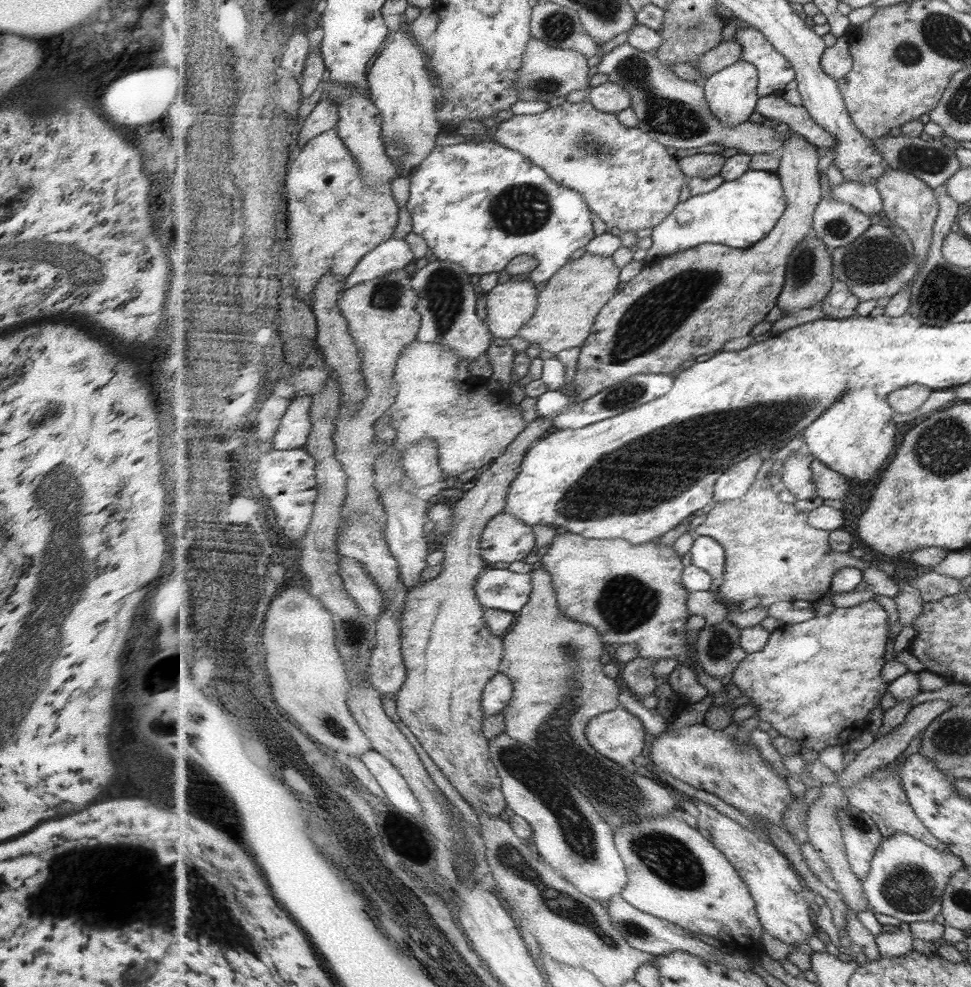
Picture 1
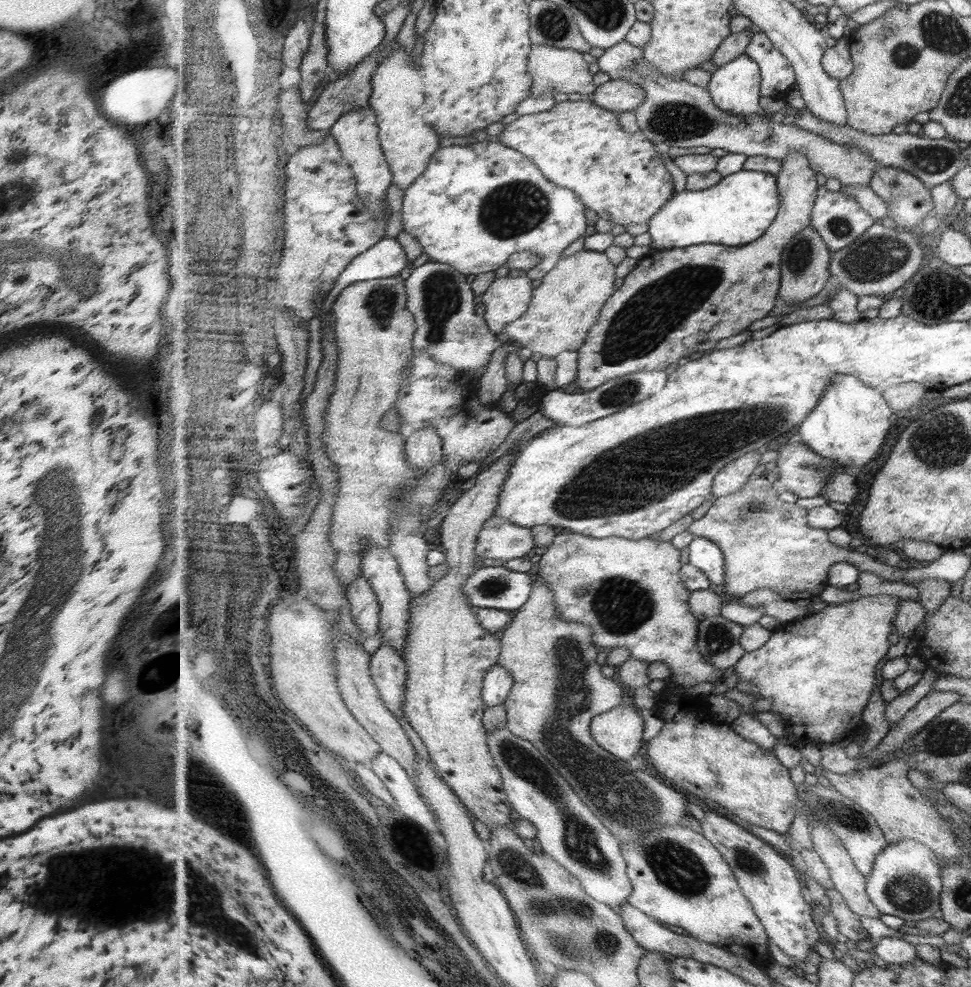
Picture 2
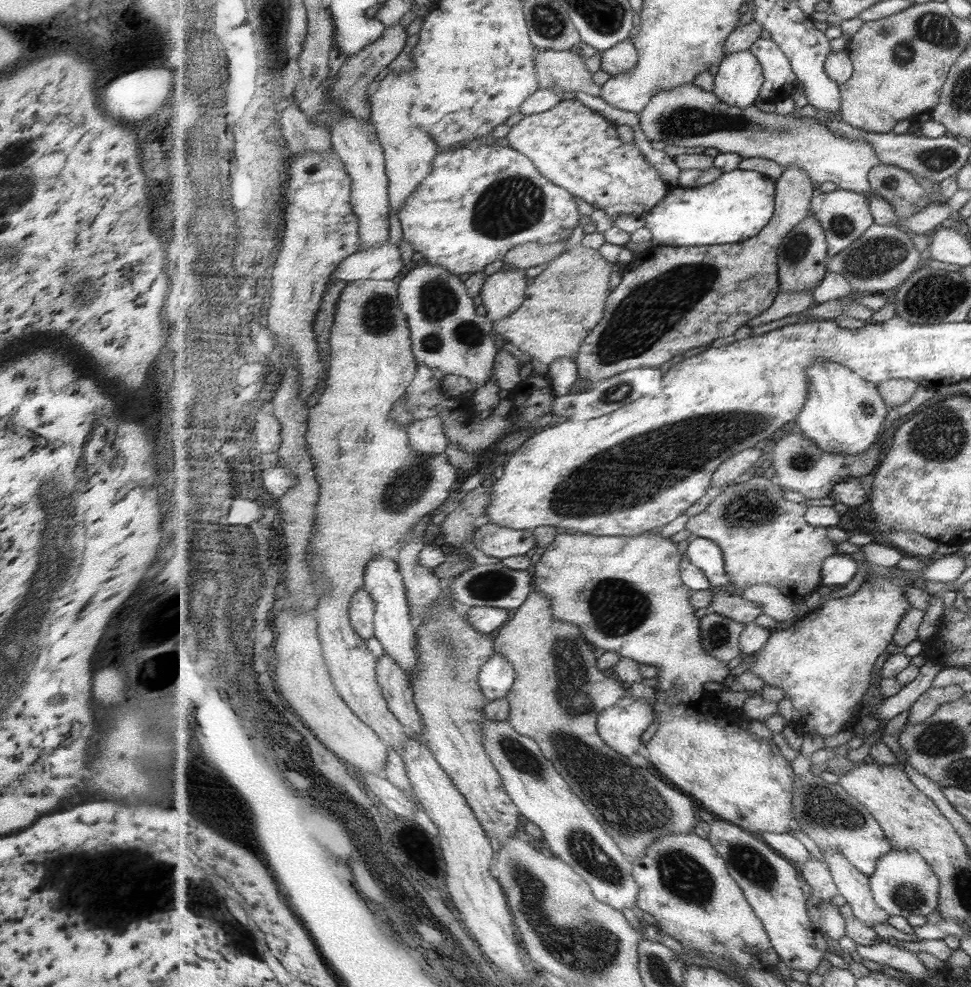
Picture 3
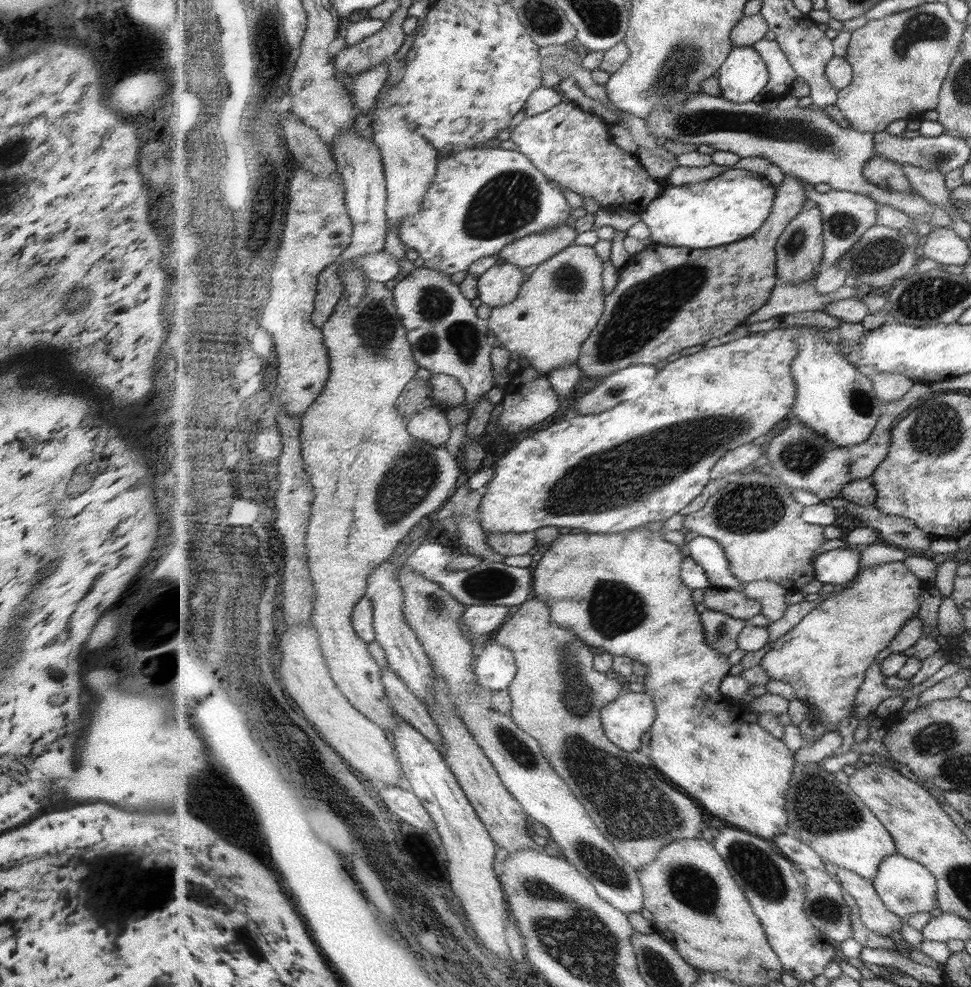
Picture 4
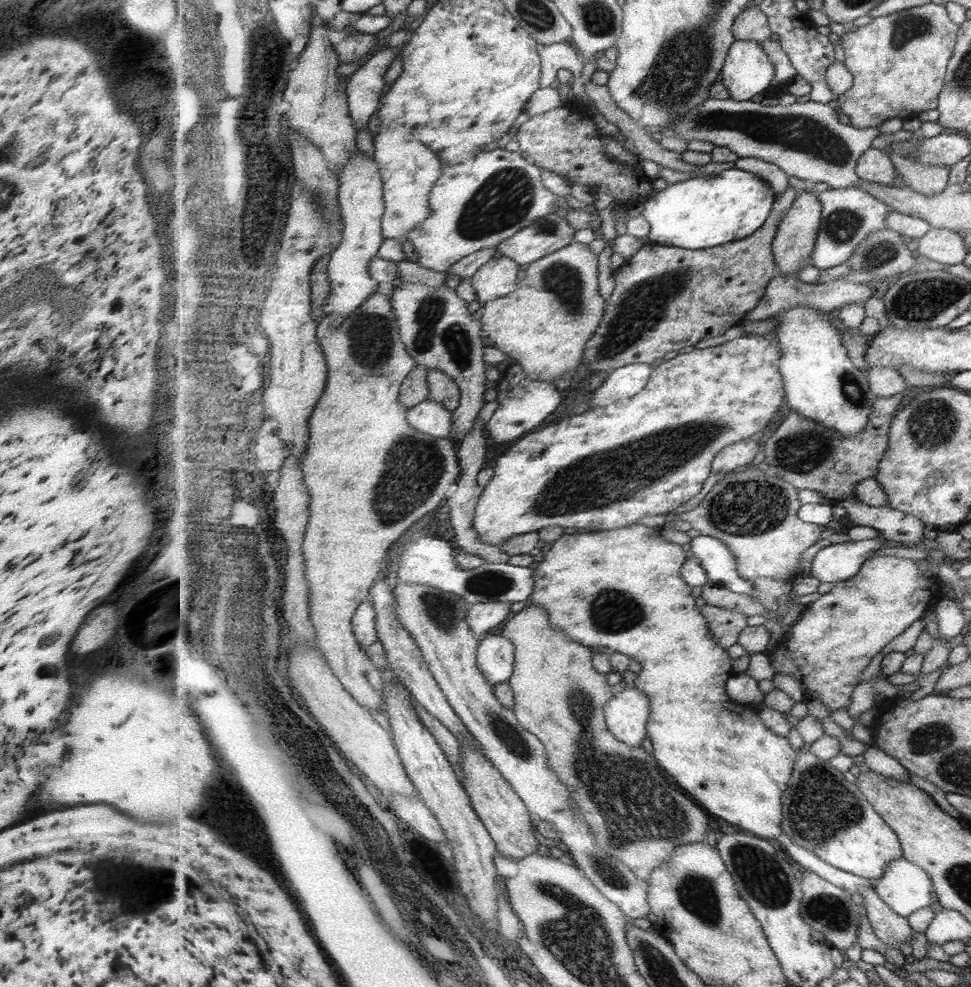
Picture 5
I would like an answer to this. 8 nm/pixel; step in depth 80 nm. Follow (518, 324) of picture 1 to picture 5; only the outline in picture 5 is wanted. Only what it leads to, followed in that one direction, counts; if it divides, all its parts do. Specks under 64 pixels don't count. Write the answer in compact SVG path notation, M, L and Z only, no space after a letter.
M499 255L480 267L472 277L478 302L485 304L505 298L518 289L521 265L509 256Z

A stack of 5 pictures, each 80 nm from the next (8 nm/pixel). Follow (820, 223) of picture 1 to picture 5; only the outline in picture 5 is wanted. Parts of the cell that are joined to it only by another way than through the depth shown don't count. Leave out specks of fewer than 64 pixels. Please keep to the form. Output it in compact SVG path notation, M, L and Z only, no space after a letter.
M858 186L849 188L827 189L817 193L822 201L822 227L818 236L818 242L812 256L812 266L822 270L839 266L847 262L854 254L856 248L872 232L887 229L887 214L895 212L889 204L885 204L873 193Z

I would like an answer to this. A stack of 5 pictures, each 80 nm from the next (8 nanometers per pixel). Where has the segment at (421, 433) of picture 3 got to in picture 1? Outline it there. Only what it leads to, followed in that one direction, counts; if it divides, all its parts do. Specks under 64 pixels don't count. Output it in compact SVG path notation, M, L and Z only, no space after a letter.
M424 438L405 450L400 456L400 461L406 476L415 482L417 490L437 484L446 478L447 474L440 465L437 443L432 438Z

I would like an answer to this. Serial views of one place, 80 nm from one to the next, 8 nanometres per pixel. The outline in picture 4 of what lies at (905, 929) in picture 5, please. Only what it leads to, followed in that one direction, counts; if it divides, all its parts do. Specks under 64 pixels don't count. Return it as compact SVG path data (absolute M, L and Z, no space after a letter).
M835 866L833 870L844 891L856 901L861 911L861 921L870 930L883 936L890 936L893 932L901 934L901 917L883 905L872 881L848 868Z

